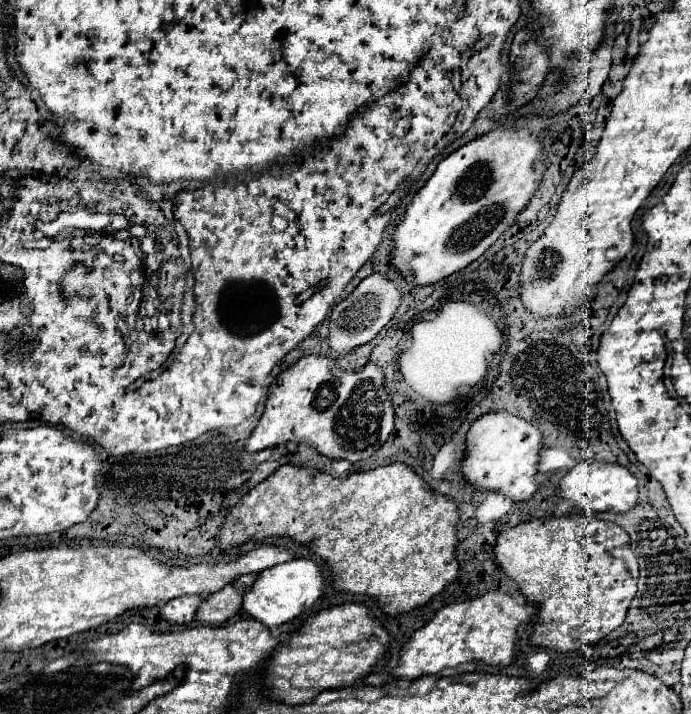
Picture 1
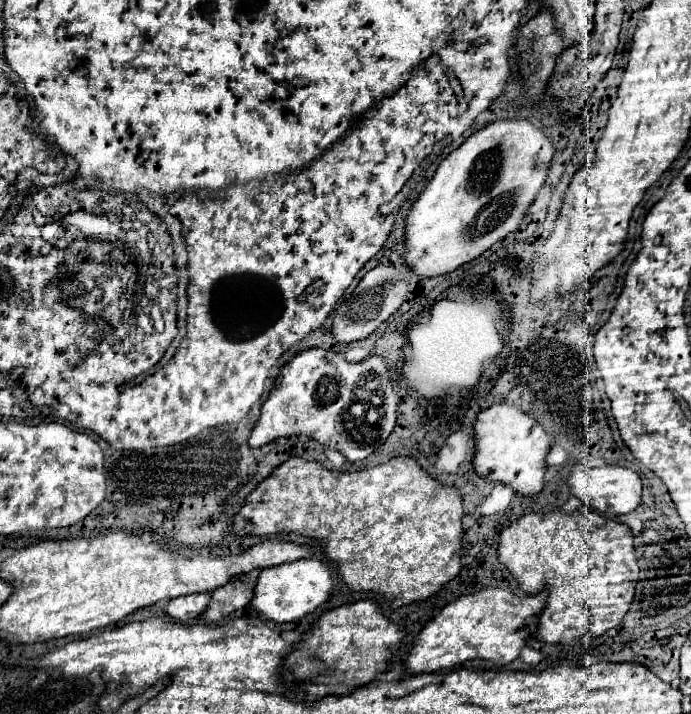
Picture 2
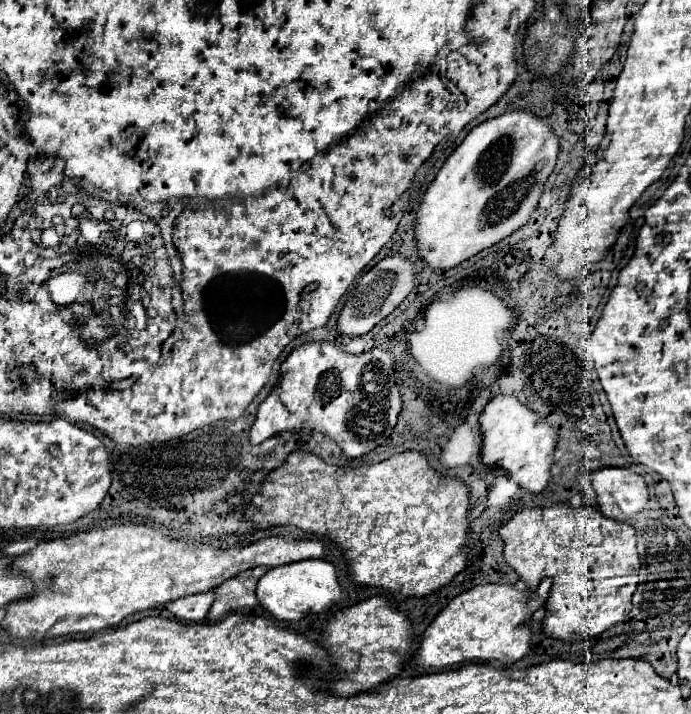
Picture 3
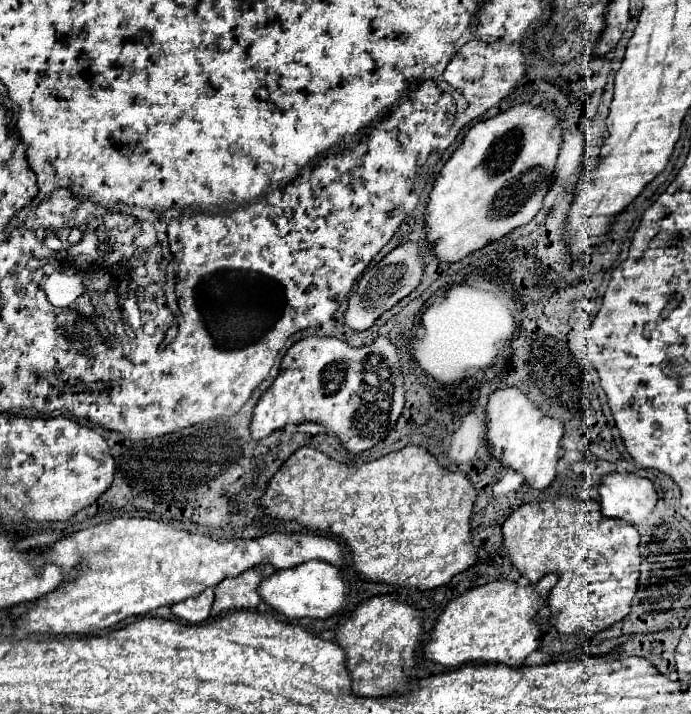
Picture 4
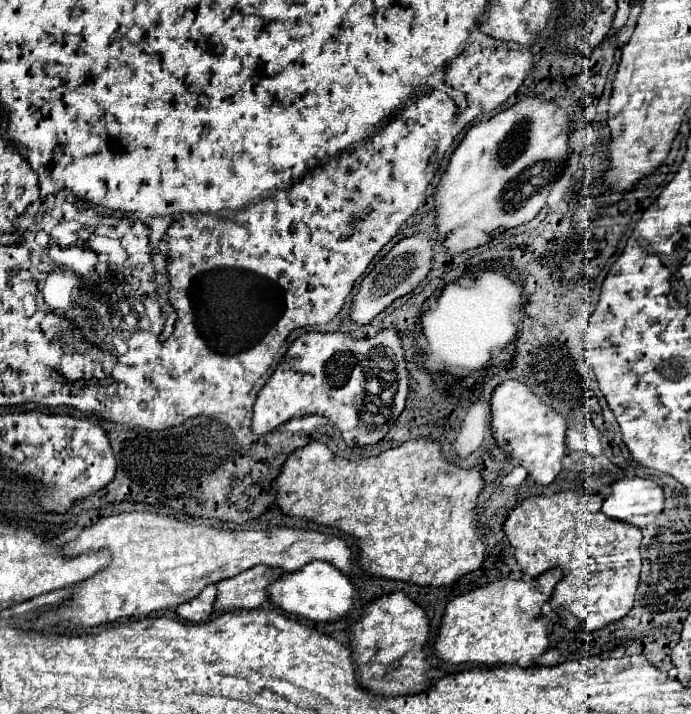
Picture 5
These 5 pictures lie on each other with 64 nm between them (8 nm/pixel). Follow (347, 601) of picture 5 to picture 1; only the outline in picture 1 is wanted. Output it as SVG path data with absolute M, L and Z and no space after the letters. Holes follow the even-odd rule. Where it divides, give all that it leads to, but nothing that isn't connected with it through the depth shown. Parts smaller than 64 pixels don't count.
M296 558L260 572L256 582L252 584L252 588L246 592L242 600L242 610L254 620L260 620L268 628L280 626L284 622L294 620L302 612L306 612L322 596L324 586L326 586L326 578L320 566L312 560Z

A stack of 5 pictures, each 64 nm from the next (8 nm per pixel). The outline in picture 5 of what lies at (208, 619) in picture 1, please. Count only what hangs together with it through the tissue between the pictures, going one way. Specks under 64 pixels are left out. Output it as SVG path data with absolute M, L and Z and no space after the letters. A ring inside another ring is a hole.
M254 566L234 578L226 578L216 584L218 596L214 602L216 612L228 610L254 610L268 600L266 586L280 578L284 572L270 566Z

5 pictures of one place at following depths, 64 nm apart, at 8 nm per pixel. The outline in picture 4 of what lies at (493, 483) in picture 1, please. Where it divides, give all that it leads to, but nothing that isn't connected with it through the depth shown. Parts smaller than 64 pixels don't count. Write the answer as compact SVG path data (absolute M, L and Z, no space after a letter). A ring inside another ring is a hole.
M518 388L496 390L488 400L486 428L490 454L504 466L520 472L530 488L542 490L554 480L564 426L554 418L544 418L524 392L518 392Z

